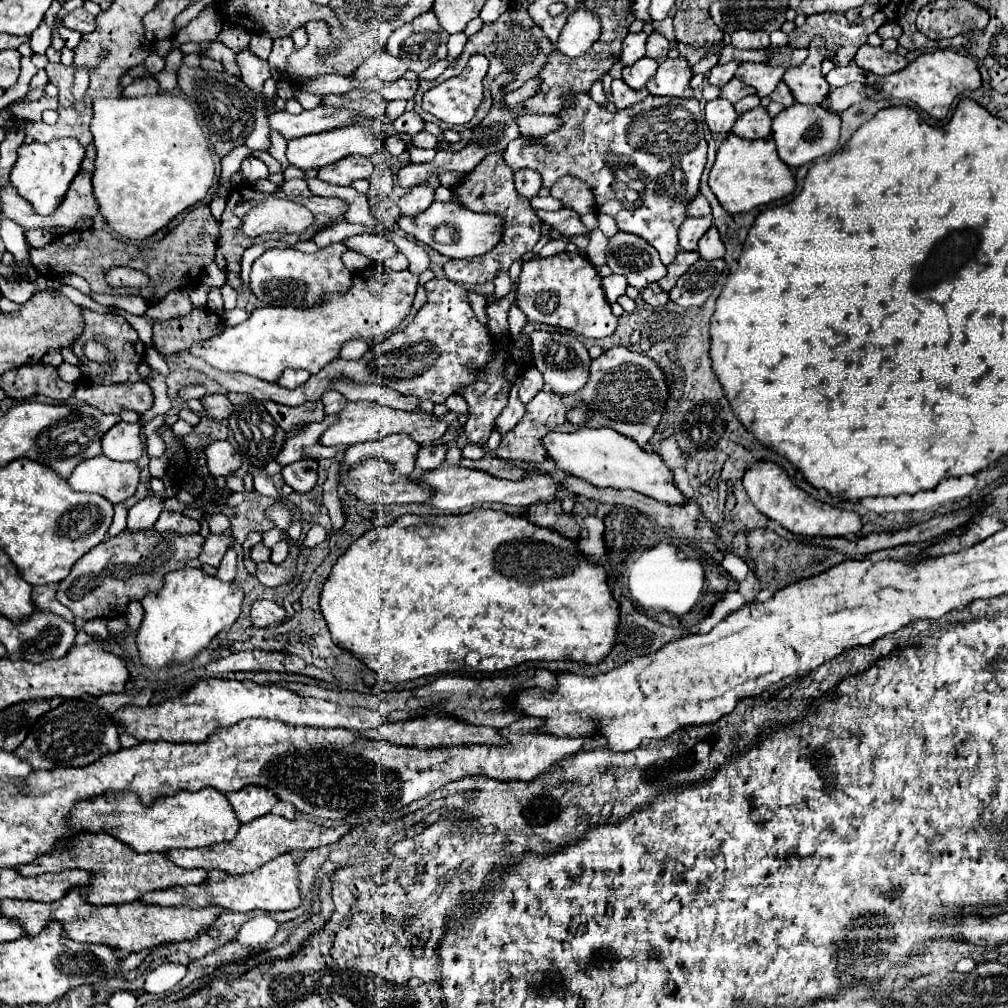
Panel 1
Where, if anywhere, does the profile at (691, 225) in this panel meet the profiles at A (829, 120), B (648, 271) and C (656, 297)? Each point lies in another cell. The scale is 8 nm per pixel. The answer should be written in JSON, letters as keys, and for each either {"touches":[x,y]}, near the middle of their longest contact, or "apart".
{"A":"apart","B":"apart","C":"apart"}

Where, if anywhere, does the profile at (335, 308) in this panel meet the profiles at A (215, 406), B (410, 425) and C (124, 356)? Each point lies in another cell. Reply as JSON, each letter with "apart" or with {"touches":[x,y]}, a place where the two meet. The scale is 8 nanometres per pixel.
{"A":"apart","B":"apart","C":"apart"}

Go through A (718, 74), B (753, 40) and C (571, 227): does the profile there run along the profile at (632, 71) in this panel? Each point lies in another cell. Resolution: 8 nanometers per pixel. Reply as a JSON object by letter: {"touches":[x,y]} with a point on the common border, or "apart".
{"A":"apart","B":"apart","C":"apart"}

